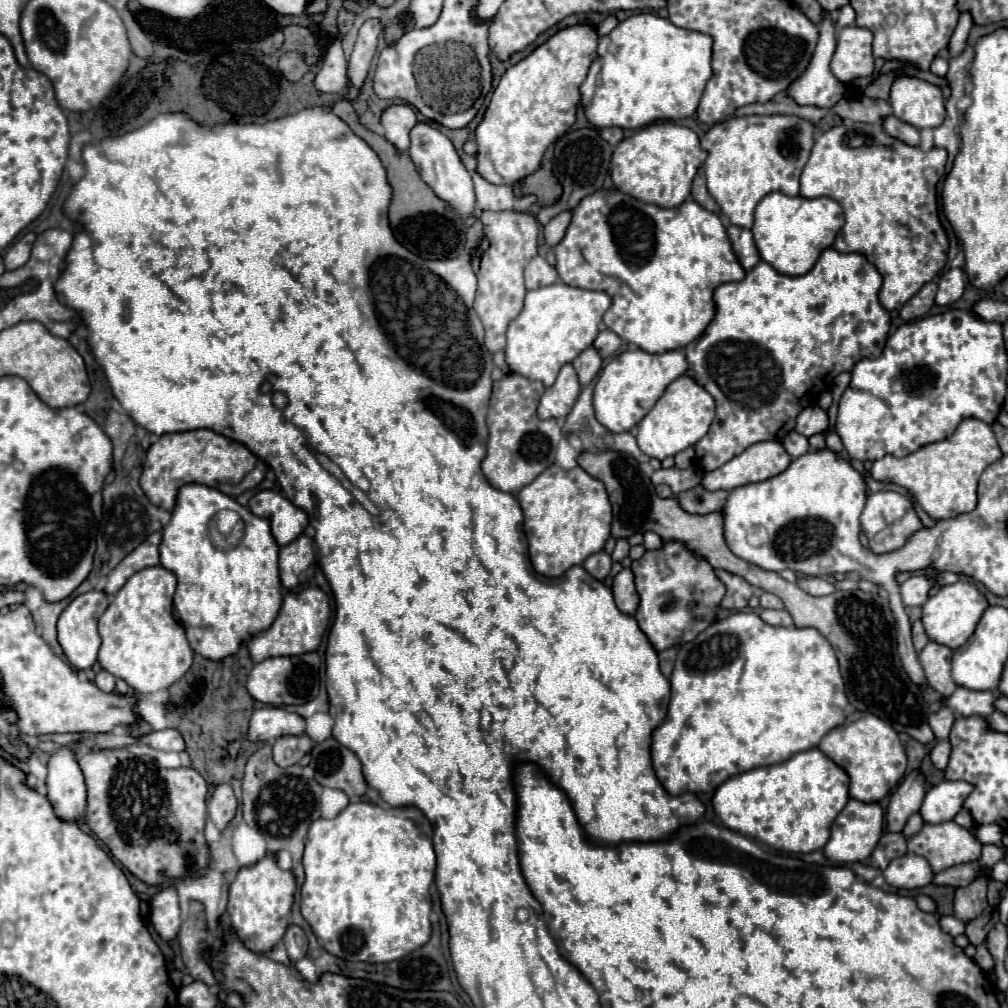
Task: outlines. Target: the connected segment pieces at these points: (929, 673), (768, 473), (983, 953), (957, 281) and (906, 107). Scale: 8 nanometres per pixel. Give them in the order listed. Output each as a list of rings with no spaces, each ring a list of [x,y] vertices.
[[[928,641],[928,645],[920,651],[918,657],[924,667],[928,685],[944,697],[952,695],[956,691],[956,683],[952,681],[952,675],[950,675],[952,651],[946,645]]]
[[[762,441],[750,445],[744,453],[730,459],[726,465],[704,475],[706,489],[736,489],[748,483],[766,481],[782,473],[790,465],[790,455],[780,441]]]
[[[978,945],[978,947],[976,947],[974,961],[976,961],[986,973],[994,973],[994,959],[992,959],[990,951],[986,949],[986,945]]]
[[[950,269],[946,271],[940,281],[938,281],[938,293],[936,293],[936,305],[940,307],[948,307],[952,303],[956,303],[966,287],[966,279],[964,279],[964,271],[962,269]]]
[[[900,75],[894,79],[890,89],[890,105],[898,119],[914,125],[916,129],[938,127],[946,117],[940,87],[910,75]]]

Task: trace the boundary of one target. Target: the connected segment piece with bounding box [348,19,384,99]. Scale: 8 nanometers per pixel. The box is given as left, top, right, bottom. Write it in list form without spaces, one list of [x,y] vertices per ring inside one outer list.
[[[368,19],[362,27],[360,27],[360,35],[358,41],[354,45],[354,51],[350,55],[350,63],[348,63],[348,79],[354,85],[348,93],[348,99],[354,99],[366,79],[370,61],[376,53],[378,47],[378,35],[384,31],[384,27],[380,25],[380,19]]]

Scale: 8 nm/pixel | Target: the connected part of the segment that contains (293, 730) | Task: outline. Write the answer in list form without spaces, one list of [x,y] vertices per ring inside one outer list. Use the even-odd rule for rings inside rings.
[[[264,707],[260,711],[254,711],[248,737],[252,741],[270,741],[282,735],[304,733],[304,727],[306,721],[298,713],[284,711],[282,707]]]

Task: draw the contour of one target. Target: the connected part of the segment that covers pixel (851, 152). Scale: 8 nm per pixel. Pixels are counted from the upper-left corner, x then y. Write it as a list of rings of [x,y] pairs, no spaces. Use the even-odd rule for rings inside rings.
[[[850,121],[818,135],[810,161],[802,171],[802,197],[832,197],[842,205],[846,223],[834,241],[834,249],[840,253],[862,253],[870,263],[874,263],[884,277],[880,303],[888,311],[900,309],[924,283],[932,281],[946,263],[948,237],[940,225],[936,203],[936,185],[944,175],[946,157],[946,149],[932,147],[930,151],[924,151],[918,145],[906,145],[904,141],[890,137],[878,125],[858,125]]]

